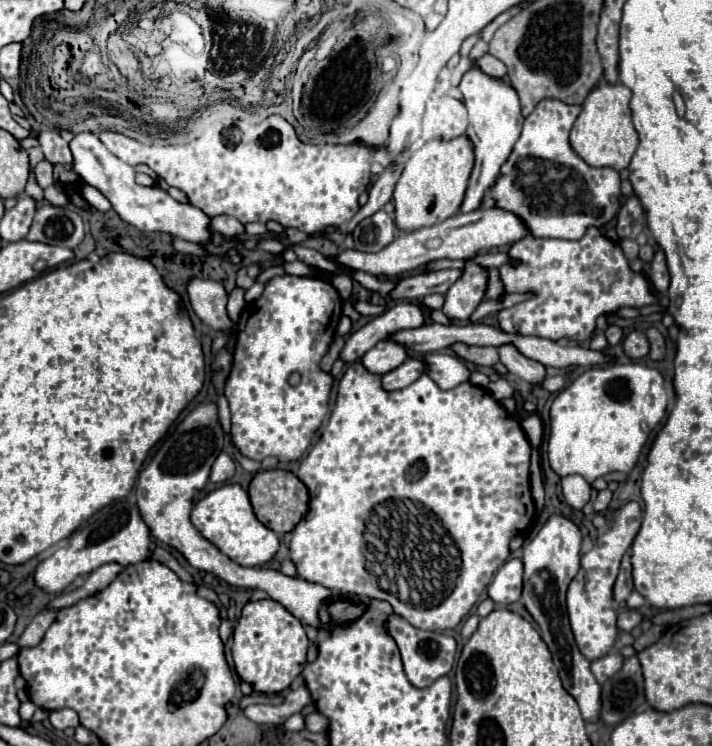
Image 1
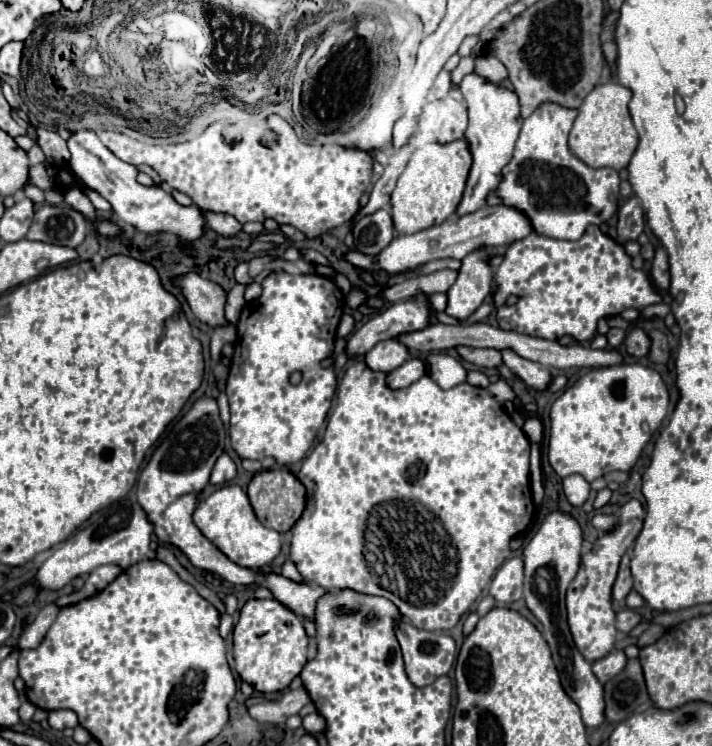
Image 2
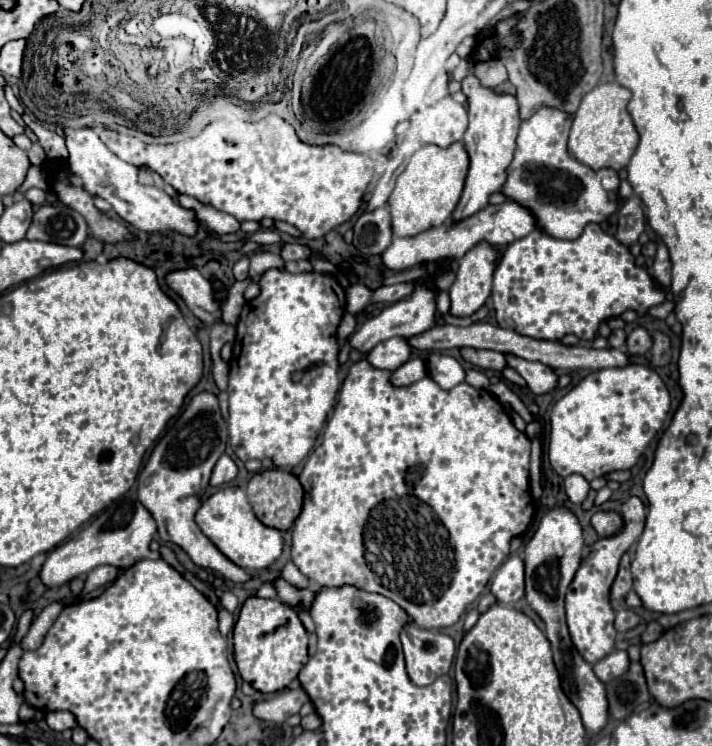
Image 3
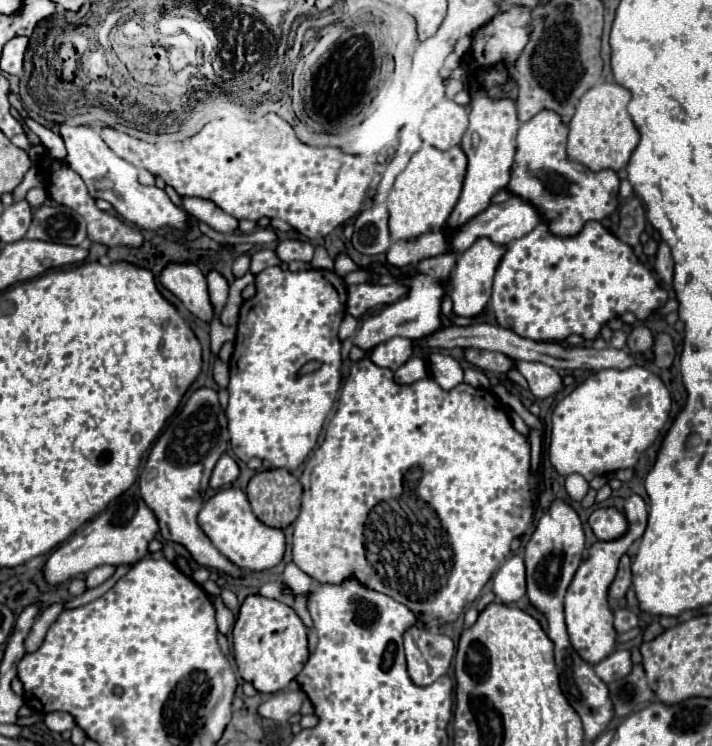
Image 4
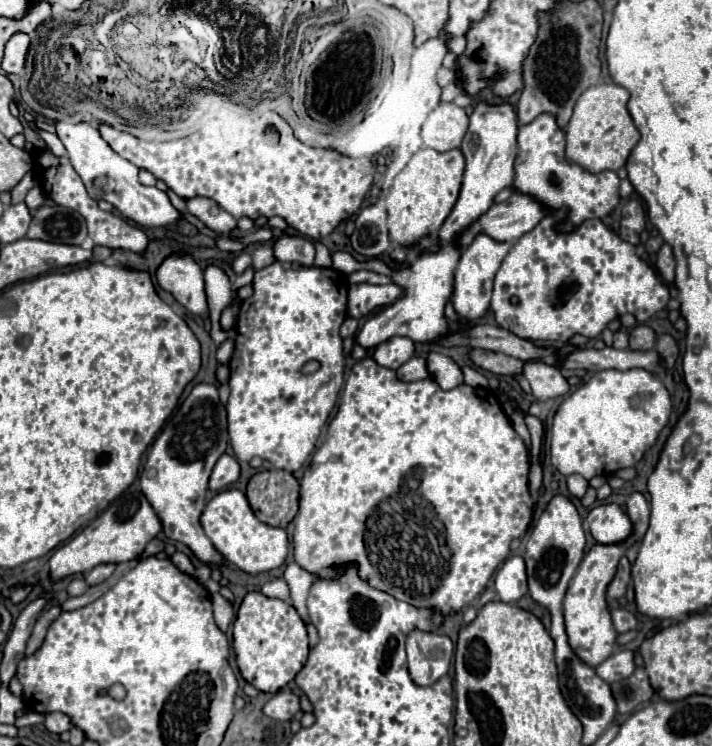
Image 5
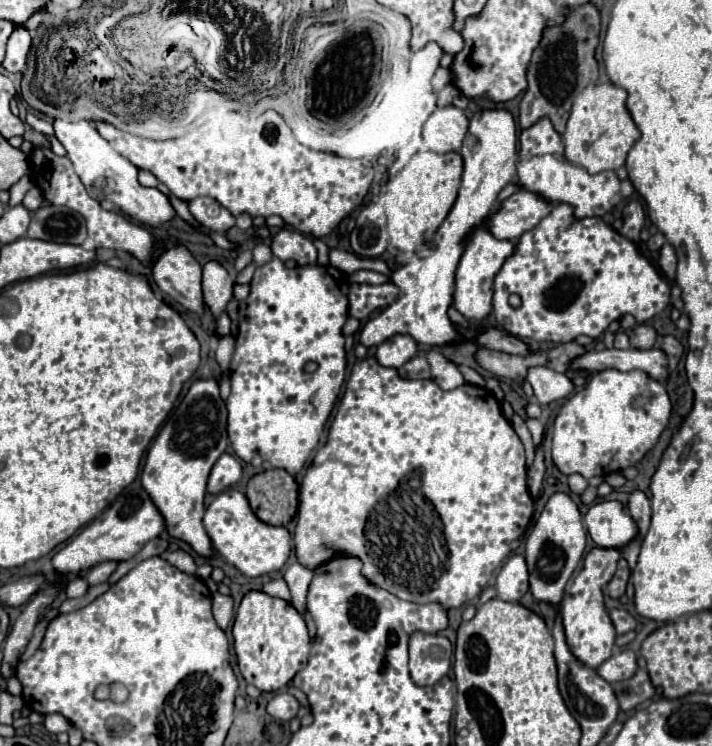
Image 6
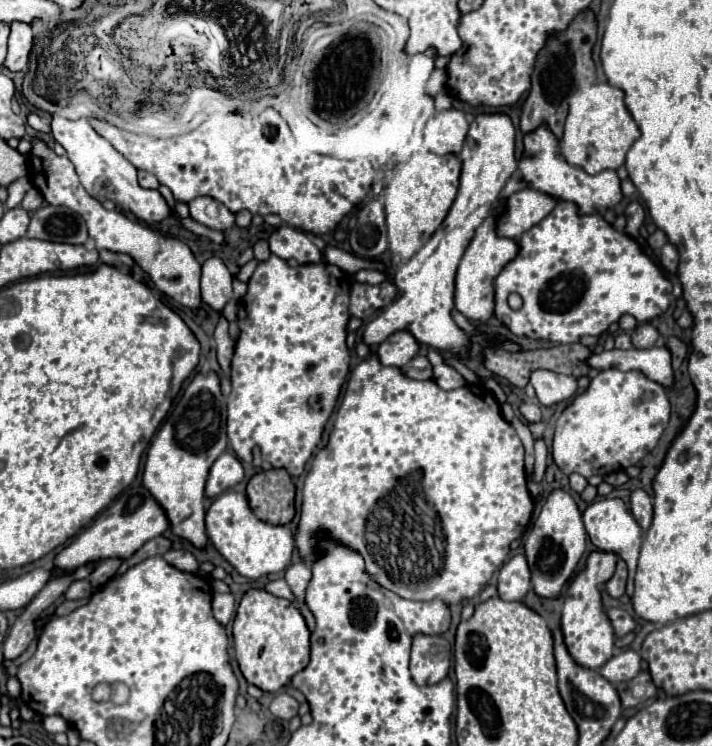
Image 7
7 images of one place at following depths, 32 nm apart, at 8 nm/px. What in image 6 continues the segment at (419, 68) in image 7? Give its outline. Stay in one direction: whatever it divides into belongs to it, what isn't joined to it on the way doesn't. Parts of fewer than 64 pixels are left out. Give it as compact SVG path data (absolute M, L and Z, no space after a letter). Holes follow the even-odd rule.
M428 42L424 48L416 50L412 54L412 60L410 60L410 72L412 72L412 76L422 80L422 82L430 82L434 72L440 66L442 56L444 56L444 50L436 42Z

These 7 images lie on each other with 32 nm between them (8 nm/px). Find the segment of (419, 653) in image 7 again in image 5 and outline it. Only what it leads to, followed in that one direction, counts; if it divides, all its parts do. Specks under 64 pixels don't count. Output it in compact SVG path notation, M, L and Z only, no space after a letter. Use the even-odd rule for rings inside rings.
M412 630L406 636L408 672L418 686L430 686L450 668L454 644L448 636Z

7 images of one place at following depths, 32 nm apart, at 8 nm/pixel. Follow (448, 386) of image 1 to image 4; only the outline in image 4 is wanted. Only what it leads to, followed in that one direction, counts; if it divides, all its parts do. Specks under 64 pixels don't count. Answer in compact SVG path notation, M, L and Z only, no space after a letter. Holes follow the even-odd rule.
M432 352L428 356L428 376L436 380L442 390L450 390L464 380L462 366L454 358L440 352Z

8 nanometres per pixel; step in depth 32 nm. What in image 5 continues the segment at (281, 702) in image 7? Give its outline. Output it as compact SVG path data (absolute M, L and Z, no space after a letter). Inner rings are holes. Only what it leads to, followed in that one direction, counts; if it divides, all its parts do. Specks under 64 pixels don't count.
M278 692L262 708L262 712L274 720L290 720L298 710L300 698L294 692Z

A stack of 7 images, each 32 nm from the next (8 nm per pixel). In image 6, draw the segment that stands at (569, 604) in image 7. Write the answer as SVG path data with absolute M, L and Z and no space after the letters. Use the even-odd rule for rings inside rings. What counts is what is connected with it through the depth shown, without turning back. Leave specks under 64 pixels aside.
M600 546L592 548L586 554L584 562L580 564L578 572L574 574L574 578L570 580L564 602L562 602L562 622L564 622L566 642L572 650L572 654L590 668L598 668L614 652L616 630L606 612L602 588L612 580L620 556L622 556L622 550L618 550L618 548L600 548Z

